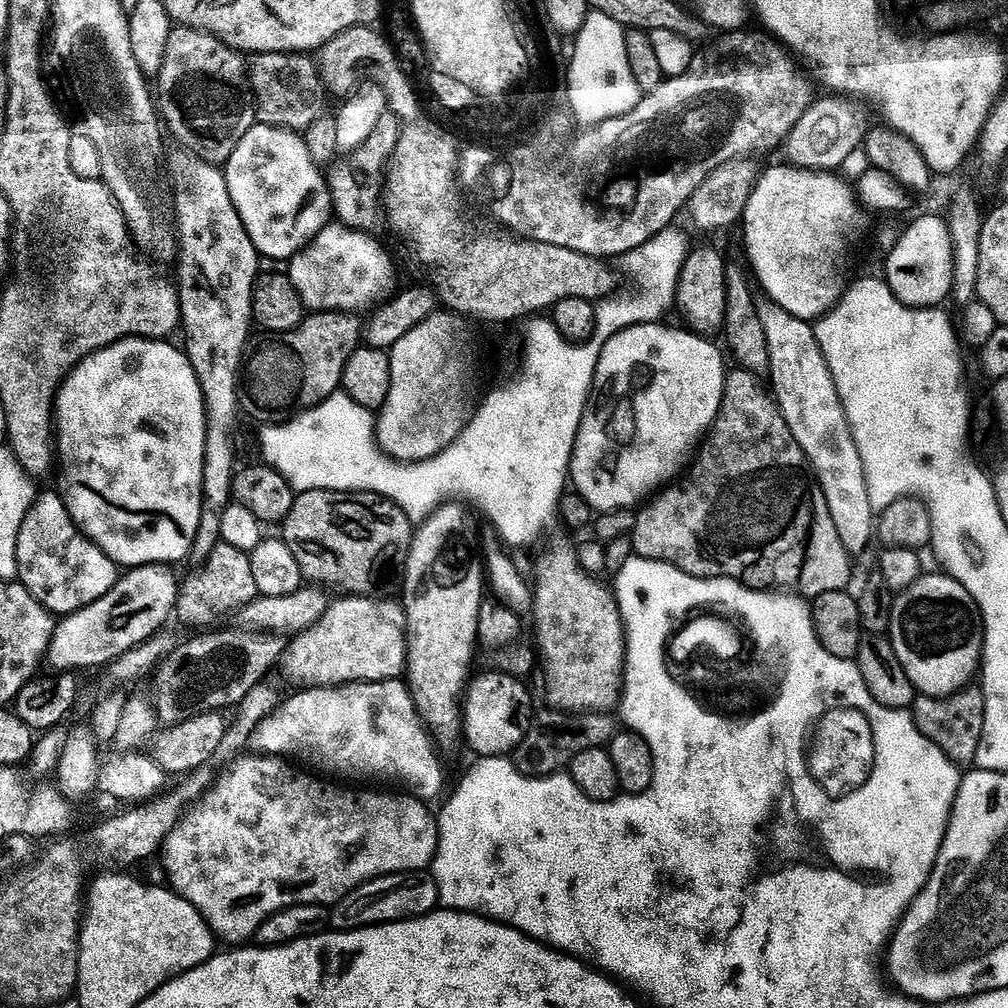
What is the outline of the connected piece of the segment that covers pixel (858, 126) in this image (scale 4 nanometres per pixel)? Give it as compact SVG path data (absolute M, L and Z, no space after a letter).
M834 94L830 98L819 97L795 124L784 141L789 163L793 167L808 171L837 171L838 167L846 163L850 156L863 147L866 134L870 129L865 110L850 101L846 96Z

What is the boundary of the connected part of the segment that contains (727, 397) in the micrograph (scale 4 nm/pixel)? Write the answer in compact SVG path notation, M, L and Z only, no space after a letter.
M736 366L733 369L733 372L731 369L724 378L724 397L722 398L722 406L716 415L716 421L712 423L711 428L708 429L703 437L690 467L675 482L669 483L663 490L655 493L636 512L636 521L630 533L632 551L639 559L657 560L663 564L669 564L677 568L680 573L685 572L694 578L702 578L703 580L717 578L739 580L741 584L745 584L748 588L757 590L791 590L793 593L798 594L798 586L794 585L800 582L800 568L802 568L802 562L804 562L806 546L810 546L810 536L806 534L806 528L808 528L808 524L814 524L814 512L816 512L816 508L814 508L814 504L816 504L814 492L817 492L820 487L816 483L812 469L809 467L806 454L803 453L802 448L791 434L790 427L787 426L787 422L785 422L780 409L777 407L775 399L766 392L766 395L764 394L760 386L761 379L742 367Z

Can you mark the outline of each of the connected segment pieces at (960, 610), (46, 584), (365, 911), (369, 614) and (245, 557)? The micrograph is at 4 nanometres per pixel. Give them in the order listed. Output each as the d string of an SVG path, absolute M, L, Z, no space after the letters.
M921 575L893 599L886 636L919 695L949 698L969 687L981 671L984 622L968 591L952 576L939 575Z
M59 494L37 495L30 506L18 530L16 571L32 597L60 618L98 602L122 575L118 565L77 528Z
M398 872L394 876L378 876L368 880L360 888L355 888L350 895L344 896L337 904L331 905L330 924L335 931L353 932L359 928L373 928L379 924L393 924L396 920L415 920L417 916L426 916L437 911L440 895L436 882L424 872Z
M340 598L337 604L329 603L319 622L287 645L282 657L285 678L300 690L397 679L406 662L404 609L397 601L380 599Z
M223 542L210 550L210 558L195 569L196 573L180 584L180 597L176 600L175 619L181 620L192 630L208 630L223 616L239 613L241 608L250 606L258 599L259 590L254 582L253 569L249 553L238 550Z

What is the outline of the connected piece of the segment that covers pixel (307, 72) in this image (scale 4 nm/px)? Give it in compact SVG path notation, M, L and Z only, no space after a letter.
M257 52L247 61L246 71L257 121L303 134L315 120L320 108L322 85L317 63L307 55L294 52Z

